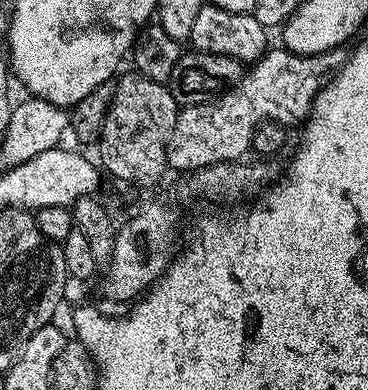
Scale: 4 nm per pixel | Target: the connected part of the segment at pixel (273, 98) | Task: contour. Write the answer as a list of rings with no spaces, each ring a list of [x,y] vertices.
[[[283,46],[269,47],[268,51],[255,61],[241,76],[239,82],[221,91],[215,98],[203,102],[192,102],[189,108],[181,107],[176,114],[176,121],[170,130],[170,138],[166,142],[168,163],[174,169],[181,168],[184,174],[195,174],[201,168],[209,168],[215,164],[231,164],[249,155],[254,130],[263,120],[272,120],[285,126],[299,125],[307,120],[316,96],[324,89],[325,84],[339,72],[346,59],[344,48],[336,48],[332,52],[323,52],[313,56],[299,56],[289,52]]]

